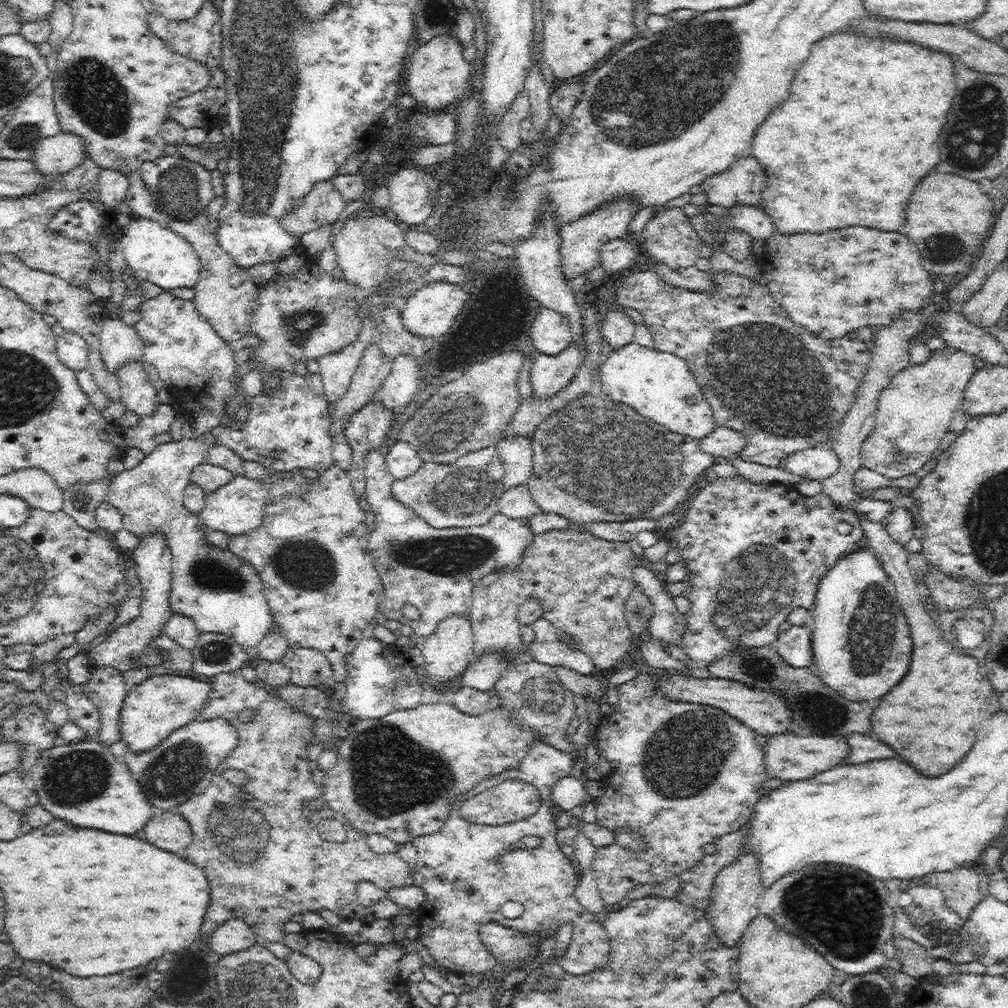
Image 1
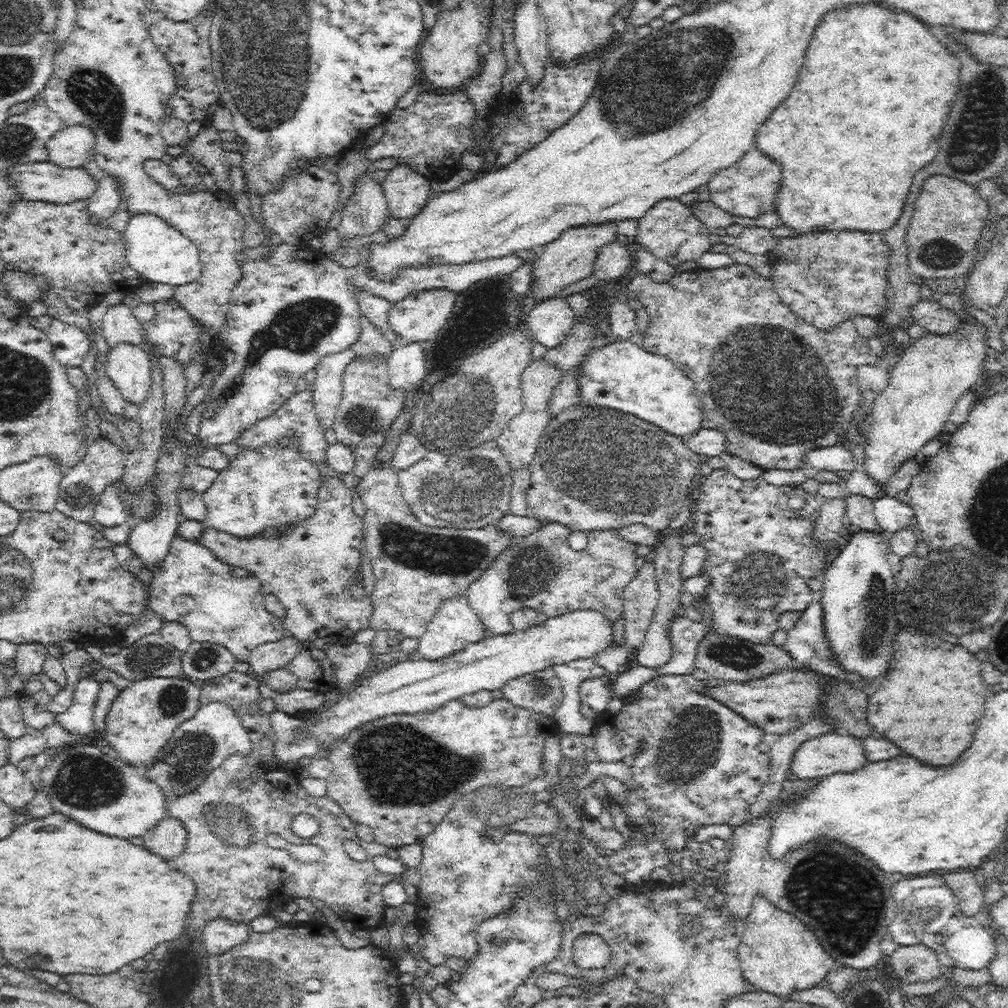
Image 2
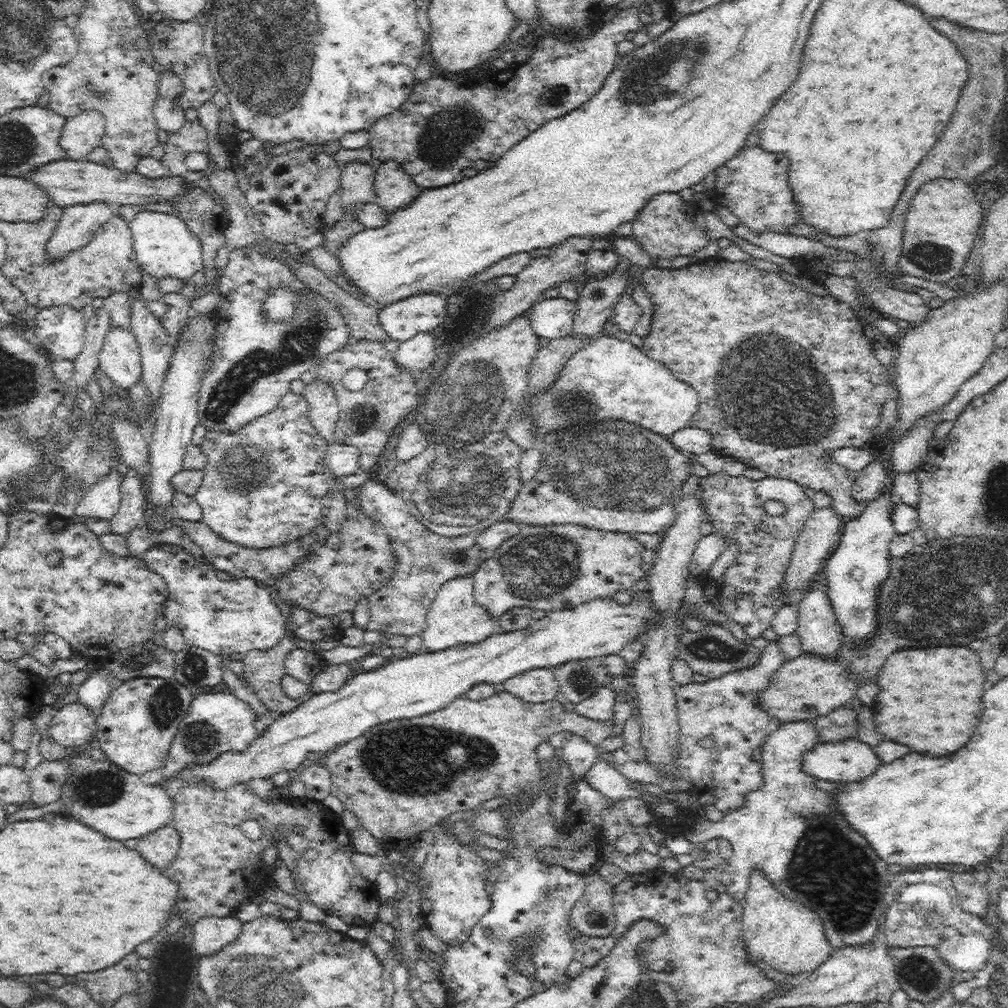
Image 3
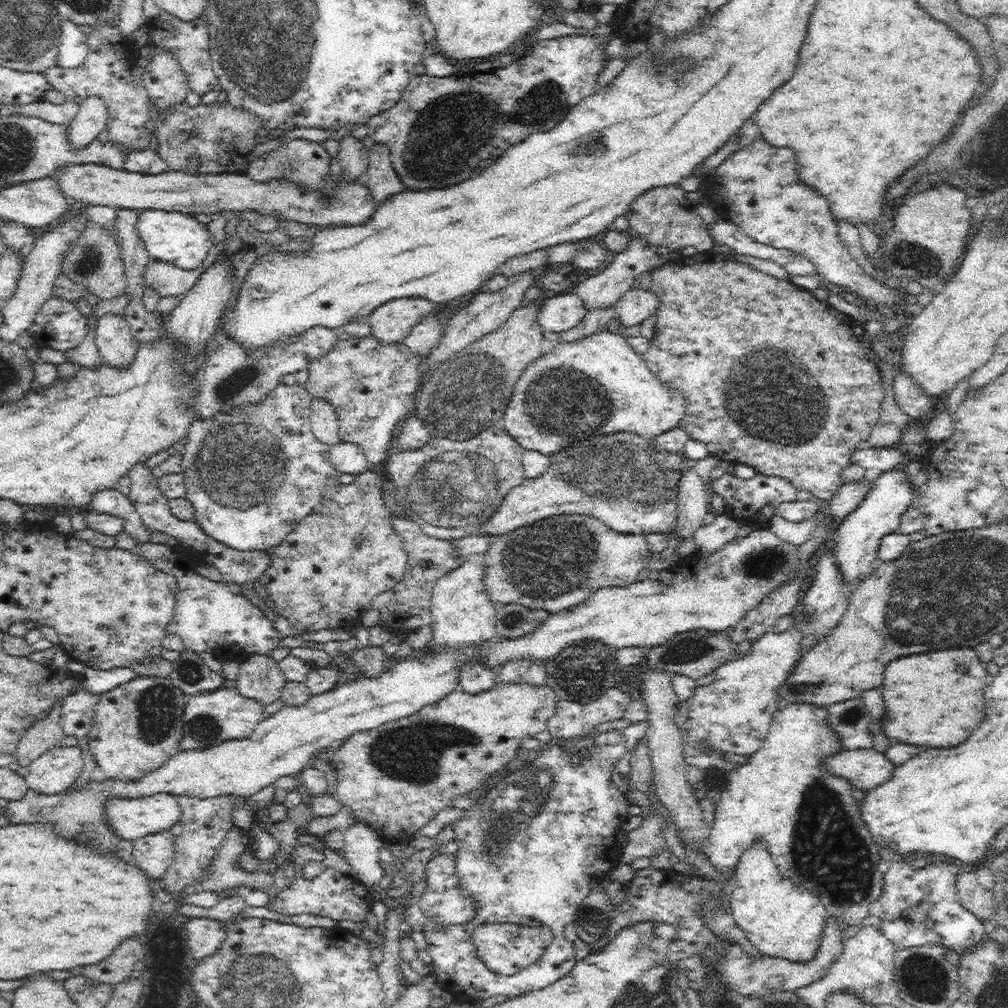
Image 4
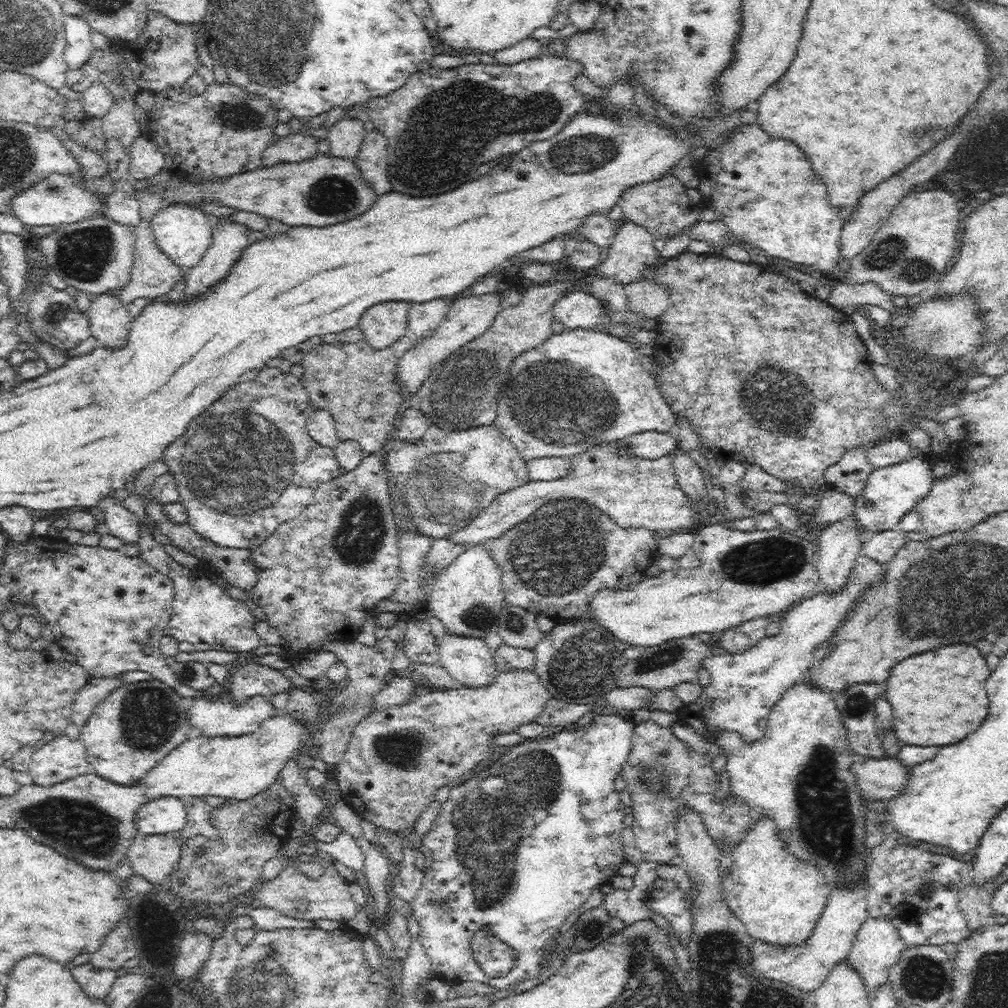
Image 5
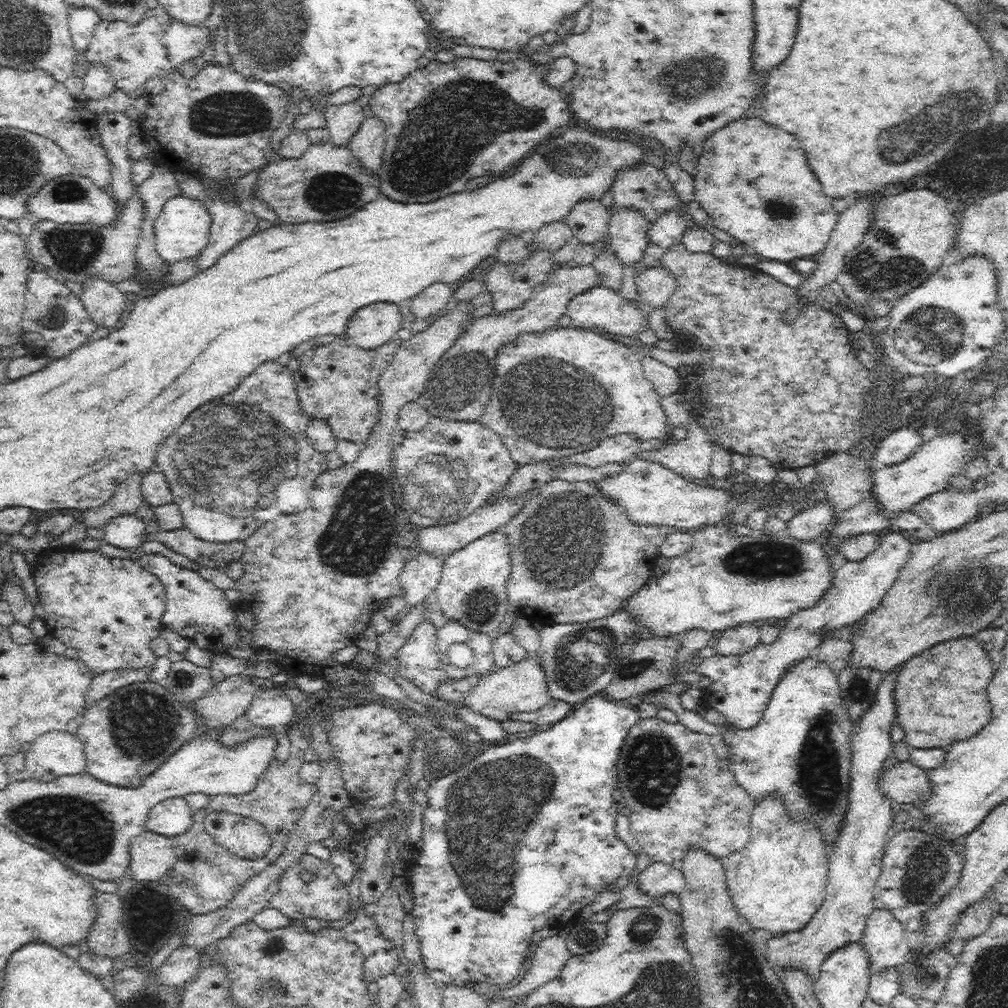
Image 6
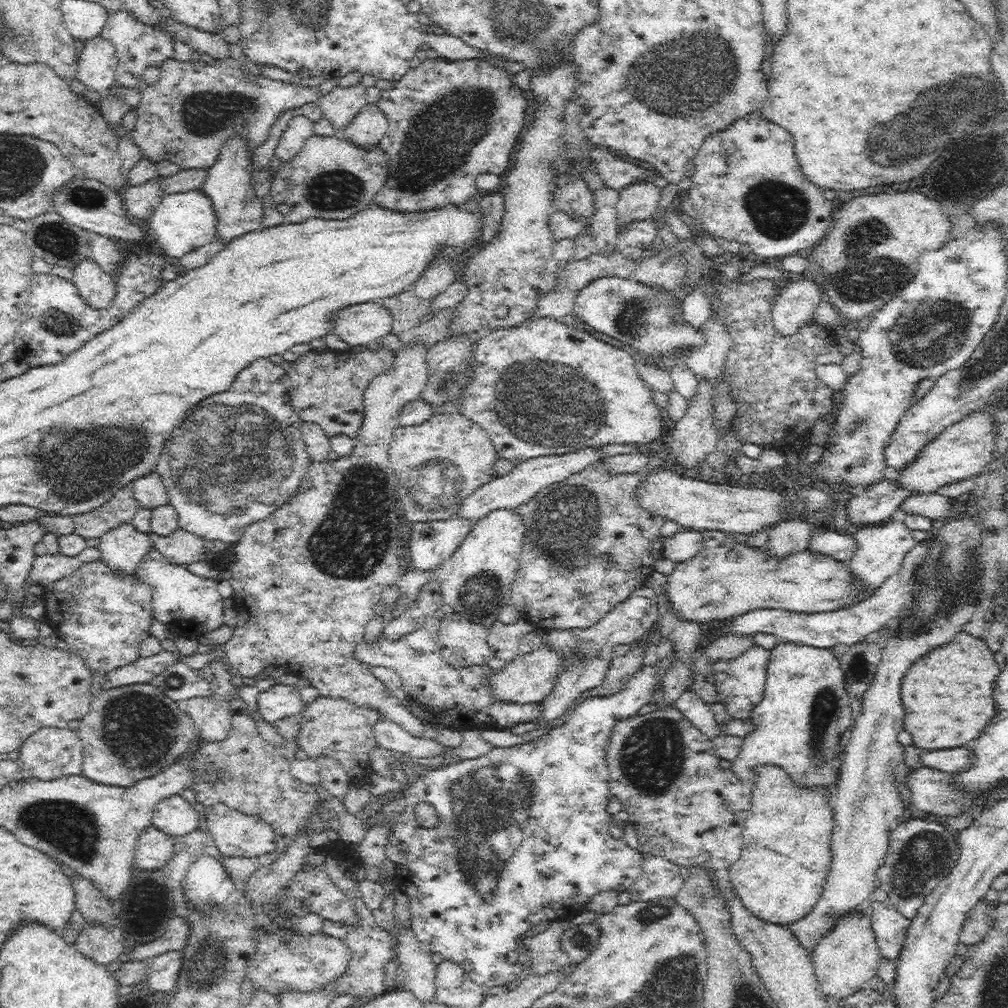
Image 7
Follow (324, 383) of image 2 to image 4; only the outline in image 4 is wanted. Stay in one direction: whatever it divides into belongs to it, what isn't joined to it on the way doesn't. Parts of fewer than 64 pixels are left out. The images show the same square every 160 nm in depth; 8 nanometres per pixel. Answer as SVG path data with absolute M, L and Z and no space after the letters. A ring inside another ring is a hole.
M313 400L309 412L312 434L324 444L335 445L341 441L338 417L330 404L324 400Z

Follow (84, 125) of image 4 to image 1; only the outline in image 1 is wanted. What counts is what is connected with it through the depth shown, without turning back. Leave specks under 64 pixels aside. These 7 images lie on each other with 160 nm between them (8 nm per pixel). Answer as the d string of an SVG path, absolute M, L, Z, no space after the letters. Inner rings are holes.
M61 130L40 141L35 163L47 176L59 176L78 168L88 158L86 137Z

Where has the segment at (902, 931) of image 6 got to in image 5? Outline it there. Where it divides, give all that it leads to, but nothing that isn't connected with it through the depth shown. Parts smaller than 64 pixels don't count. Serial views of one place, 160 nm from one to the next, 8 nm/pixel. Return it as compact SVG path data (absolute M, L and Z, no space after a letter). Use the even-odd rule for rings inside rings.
M869 916L860 927L858 938L849 954L849 960L855 964L863 976L868 989L882 984L888 978L888 972L901 958L907 949L905 940L889 918Z

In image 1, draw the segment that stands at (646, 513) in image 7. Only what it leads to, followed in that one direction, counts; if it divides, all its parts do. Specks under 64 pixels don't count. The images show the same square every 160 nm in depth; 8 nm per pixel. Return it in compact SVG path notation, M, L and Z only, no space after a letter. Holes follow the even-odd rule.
M567 525L564 526L564 528L559 528L559 526L556 526L556 528L550 528L542 534L534 535L529 544L524 546L520 560L516 560L512 565L498 566L498 568L487 572L484 576L481 576L473 584L472 602L468 612L471 617L472 639L474 640L473 657L477 658L480 656L484 650L488 650L488 646L495 646L496 650L506 650L506 652L510 652L510 654L512 654L512 658L514 658L514 656L519 657L520 652L523 654L523 642L521 640L521 631L516 615L520 606L526 604L528 601L536 601L540 603L540 608L542 610L541 616L546 620L549 620L554 625L554 628L557 628L561 632L570 632L571 636L577 637L576 639L579 641L579 649L592 658L598 671L606 670L606 668L615 668L616 664L622 660L622 656L624 656L626 652L634 650L637 645L637 640L633 638L632 633L630 633L630 629L628 629L623 611L626 604L626 598L628 598L630 590L632 590L635 585L635 566L636 558L630 549L630 544L614 543L612 541L604 540L604 538L596 536L596 534L587 527L580 528Z

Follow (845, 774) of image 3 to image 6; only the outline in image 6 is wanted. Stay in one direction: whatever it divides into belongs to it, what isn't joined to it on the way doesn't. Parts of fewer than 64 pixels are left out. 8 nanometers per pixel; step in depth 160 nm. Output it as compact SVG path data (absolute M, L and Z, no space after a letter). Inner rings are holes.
M905 761L904 764L890 764L883 774L884 789L896 803L911 804L917 808L928 806L934 796L934 785L929 771Z

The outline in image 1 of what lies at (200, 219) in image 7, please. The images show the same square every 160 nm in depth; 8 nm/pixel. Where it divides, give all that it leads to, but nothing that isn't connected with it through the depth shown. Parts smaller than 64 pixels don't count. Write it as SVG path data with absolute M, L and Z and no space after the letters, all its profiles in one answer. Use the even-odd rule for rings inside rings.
M146 216L131 220L128 226L122 228L120 235L119 250L122 251L126 264L136 273L138 281L148 281L164 290L179 287L192 289L196 285L201 263L183 236Z

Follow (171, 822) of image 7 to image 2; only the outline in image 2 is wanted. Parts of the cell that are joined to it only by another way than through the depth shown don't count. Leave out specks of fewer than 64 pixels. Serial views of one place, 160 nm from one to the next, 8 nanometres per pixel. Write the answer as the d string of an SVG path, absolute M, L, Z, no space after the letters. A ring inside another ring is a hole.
M79 743L59 750L54 762L42 770L41 786L50 793L50 799L52 799L56 812L66 814L66 816L78 820L80 824L84 824L96 832L104 832L108 836L120 836L120 838L142 836L166 818L168 795L164 789L153 784L141 770L119 761L114 755L104 754L100 748L94 745Z

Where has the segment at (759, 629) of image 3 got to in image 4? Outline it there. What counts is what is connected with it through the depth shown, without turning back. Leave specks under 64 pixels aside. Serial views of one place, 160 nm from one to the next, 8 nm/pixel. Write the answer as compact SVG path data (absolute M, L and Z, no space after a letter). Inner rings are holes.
M757 471L752 478L738 478L733 473L725 472L720 478L713 481L709 488L723 497L726 506L725 512L728 515L739 520L755 521L758 527L764 520L768 520L775 514L775 510L781 502L796 501L797 492L797 488L788 479L766 476Z

